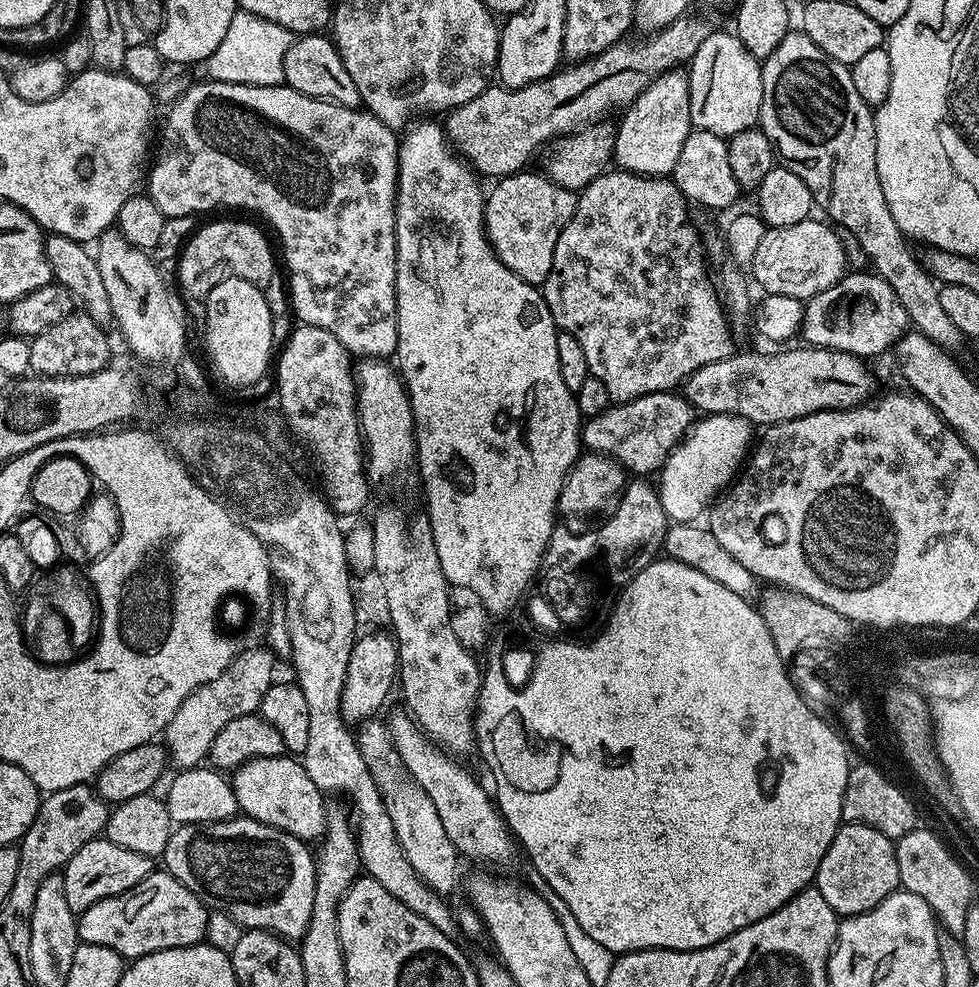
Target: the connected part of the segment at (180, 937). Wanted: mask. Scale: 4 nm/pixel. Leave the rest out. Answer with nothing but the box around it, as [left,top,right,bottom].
[76,870,209,961]

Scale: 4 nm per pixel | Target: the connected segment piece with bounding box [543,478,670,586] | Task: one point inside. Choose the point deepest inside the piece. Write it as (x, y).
(628, 541)

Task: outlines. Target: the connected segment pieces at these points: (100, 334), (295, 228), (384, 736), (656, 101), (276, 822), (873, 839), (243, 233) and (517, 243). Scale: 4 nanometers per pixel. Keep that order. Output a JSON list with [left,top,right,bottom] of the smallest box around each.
[[30,310,112,376],[146,79,400,358],[358,718,461,894],[612,68,694,177],[230,754,326,842],[814,823,900,917],[179,220,278,297],[484,170,577,286]]

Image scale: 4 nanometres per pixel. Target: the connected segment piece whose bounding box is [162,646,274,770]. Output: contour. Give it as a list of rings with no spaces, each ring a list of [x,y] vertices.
[[[253,646],[245,652],[240,652],[214,678],[214,682],[206,682],[206,686],[198,686],[194,694],[190,694],[178,706],[178,714],[170,718],[168,727],[162,733],[163,743],[173,765],[177,769],[194,768],[205,763],[206,757],[212,751],[214,738],[218,738],[218,730],[226,726],[226,722],[234,722],[234,718],[251,716],[257,711],[266,694],[266,690],[273,684],[272,660],[274,656],[267,647]]]

